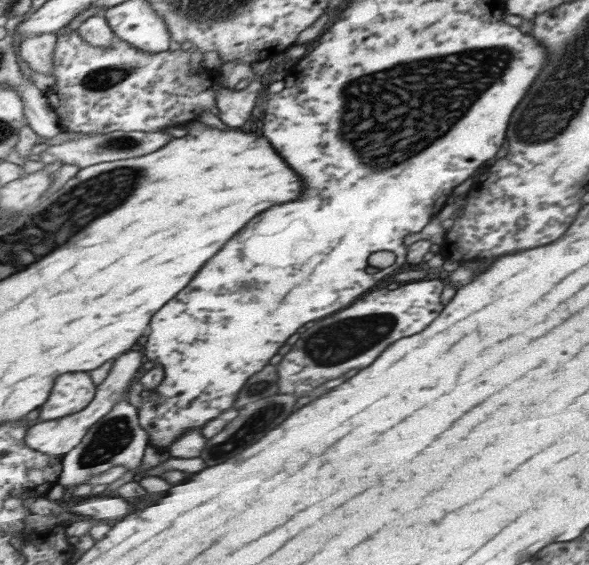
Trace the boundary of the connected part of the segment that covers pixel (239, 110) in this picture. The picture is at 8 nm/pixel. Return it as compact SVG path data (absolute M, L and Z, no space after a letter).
M250 82L244 90L232 92L232 90L220 90L218 108L220 108L220 120L226 126L240 126L250 116L256 96L260 90L260 82Z

